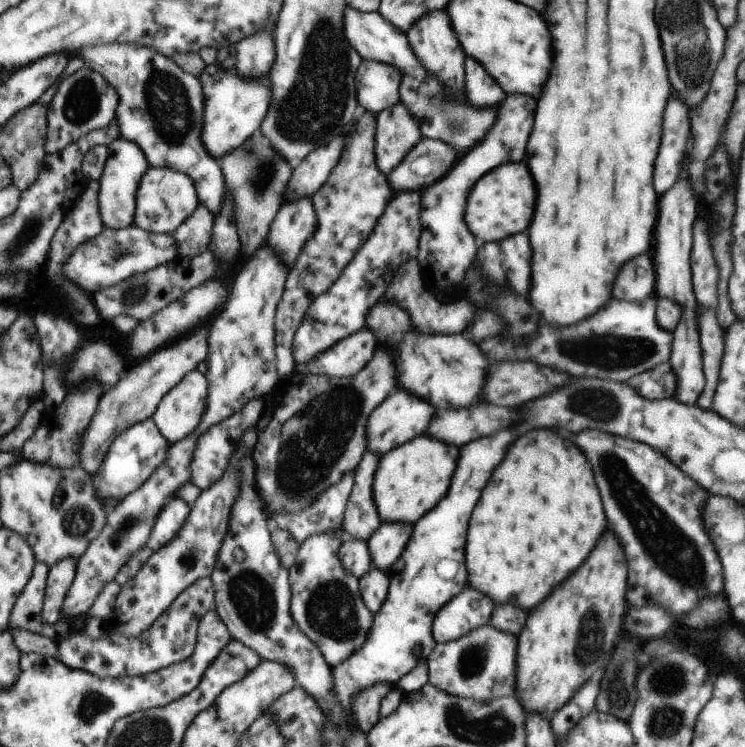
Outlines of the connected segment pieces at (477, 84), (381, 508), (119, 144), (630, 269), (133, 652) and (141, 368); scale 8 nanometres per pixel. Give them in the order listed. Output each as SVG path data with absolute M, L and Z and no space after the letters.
M466 58L466 96L476 108L498 106L504 90L488 76L488 72L472 58Z
M418 436L380 457L374 476L374 504L380 520L414 524L448 492L460 450L428 436Z
M124 138L115 139L107 148L107 162L99 179L102 184L102 216L106 216L107 228L129 228L134 225L136 192L139 190L142 176L150 168L149 158L140 145Z
M642 254L634 260L628 260L620 268L612 290L618 300L642 300L654 290L654 284L654 266L650 262L650 256Z
M210 577L200 578L194 584L188 586L184 592L180 592L176 600L140 636L130 636L130 639L128 639L126 636L122 636L122 634L108 629L103 637L90 638L90 636L86 636L84 630L72 630L70 635L58 640L60 646L58 646L58 654L56 654L58 658L56 660L60 660L66 668L82 670L82 672L92 672L102 678L126 678L128 674L134 677L138 676L138 674L142 676L156 672L156 670L187 660L193 654L200 620L213 609L215 609L215 606L212 580L210 580Z
M198 328L194 336L186 336L186 340L178 340L169 344L168 348L162 347L158 356L150 356L150 360L143 359L135 362L130 372L122 376L122 381L114 384L114 388L108 388L110 392L100 398L98 410L94 414L94 420L90 422L90 428L84 432L80 442L80 467L90 475L96 474L105 463L109 449L113 441L134 424L151 419L154 412L161 405L161 401L173 391L175 387L194 368L206 360L208 354L208 330Z

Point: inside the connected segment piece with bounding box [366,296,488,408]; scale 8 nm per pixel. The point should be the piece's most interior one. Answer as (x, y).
(446, 371)

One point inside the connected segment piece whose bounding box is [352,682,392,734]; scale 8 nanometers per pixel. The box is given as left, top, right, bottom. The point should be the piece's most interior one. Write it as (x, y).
(366, 710)

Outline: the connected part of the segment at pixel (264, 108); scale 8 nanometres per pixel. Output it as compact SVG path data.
M218 61L207 65L197 78L202 82L205 101L202 144L210 156L220 160L260 130L272 102L272 82L270 76L260 76L260 80L250 80L256 76L238 76L236 70L221 68Z

